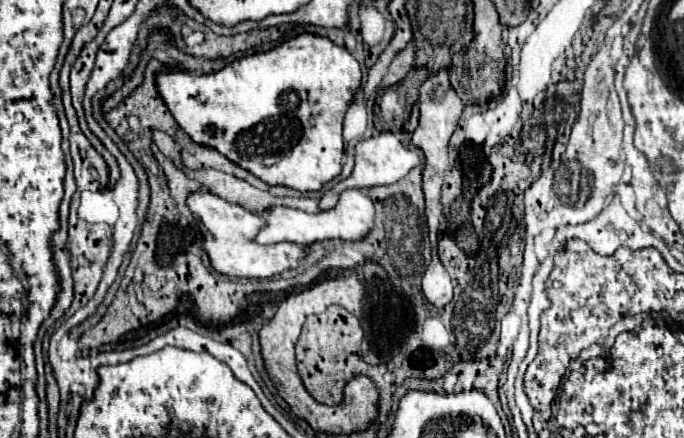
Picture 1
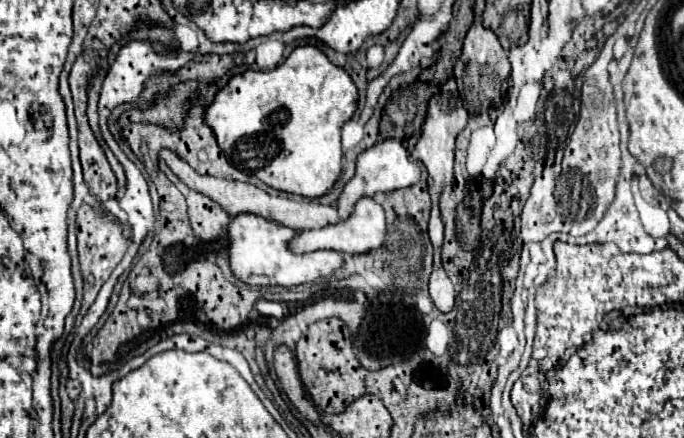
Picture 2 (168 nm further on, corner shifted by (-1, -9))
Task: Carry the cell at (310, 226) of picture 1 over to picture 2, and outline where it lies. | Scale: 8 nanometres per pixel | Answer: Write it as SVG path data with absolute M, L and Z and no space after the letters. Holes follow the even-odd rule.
M361 198L353 210L353 214L339 222L317 230L303 230L297 238L291 240L293 252L315 252L315 250L337 250L345 254L363 254L375 250L385 240L385 210L373 198Z

